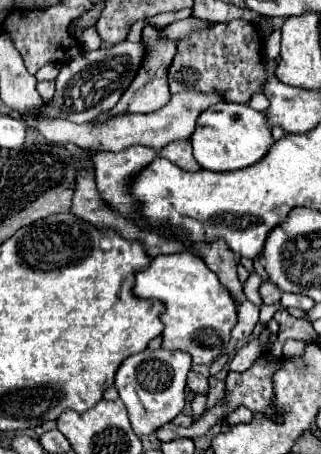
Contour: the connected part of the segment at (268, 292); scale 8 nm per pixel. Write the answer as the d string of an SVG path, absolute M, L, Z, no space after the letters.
M264 282L260 286L260 296L264 304L274 304L280 298L280 290L276 290L276 286L272 286L272 282Z

